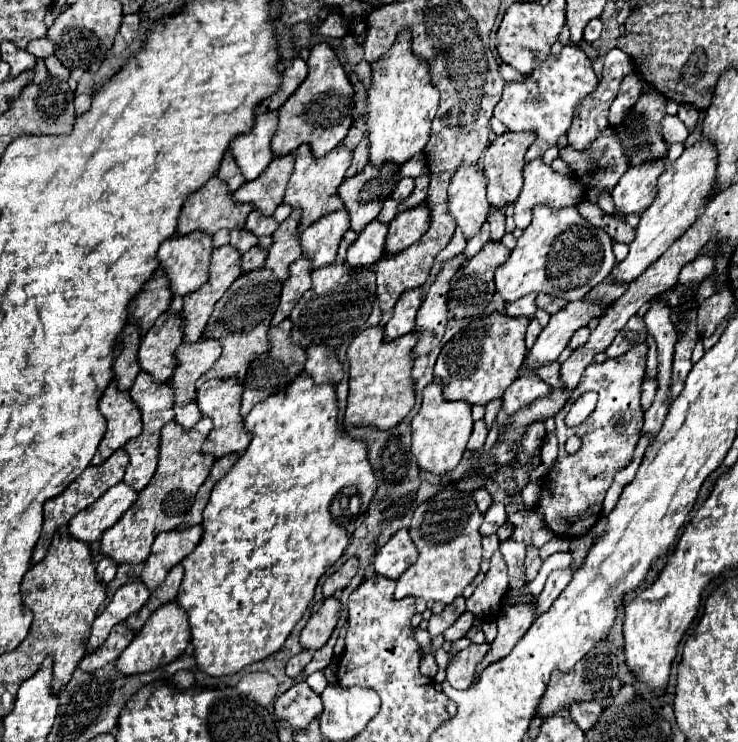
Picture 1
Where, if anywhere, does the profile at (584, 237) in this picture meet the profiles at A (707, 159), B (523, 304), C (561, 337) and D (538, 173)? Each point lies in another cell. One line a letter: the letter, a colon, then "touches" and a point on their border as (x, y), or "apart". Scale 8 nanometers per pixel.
A: touches (611, 269)
B: touches (522, 296)
C: touches (576, 300)
D: touches (548, 207)

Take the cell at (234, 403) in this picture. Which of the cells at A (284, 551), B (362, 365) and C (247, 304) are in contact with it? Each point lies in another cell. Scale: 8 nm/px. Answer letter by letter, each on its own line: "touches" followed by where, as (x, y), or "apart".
A: touches (250, 438)
B: apart
C: touches (219, 379)

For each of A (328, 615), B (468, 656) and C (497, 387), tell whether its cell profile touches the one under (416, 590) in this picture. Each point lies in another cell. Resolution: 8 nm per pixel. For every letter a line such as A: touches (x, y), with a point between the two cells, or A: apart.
A: apart
B: apart
C: apart

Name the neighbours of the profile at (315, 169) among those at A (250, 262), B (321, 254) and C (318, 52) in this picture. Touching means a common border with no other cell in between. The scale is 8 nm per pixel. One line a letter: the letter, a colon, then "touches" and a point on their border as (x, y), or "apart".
A: apart
B: touches (321, 218)
C: touches (310, 150)

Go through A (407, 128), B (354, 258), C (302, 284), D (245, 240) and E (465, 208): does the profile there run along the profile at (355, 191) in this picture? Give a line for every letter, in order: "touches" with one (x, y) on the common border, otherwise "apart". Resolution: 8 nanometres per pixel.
A: touches (382, 167)
B: touches (366, 224)
C: apart
D: apart
E: apart

